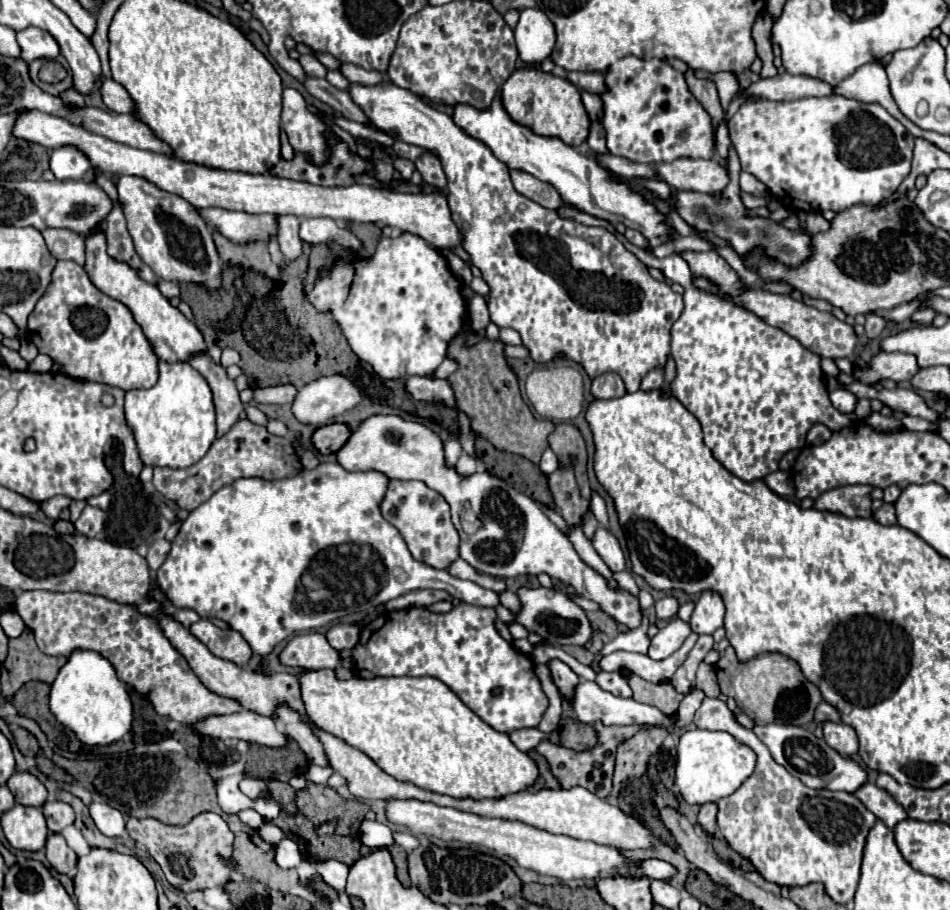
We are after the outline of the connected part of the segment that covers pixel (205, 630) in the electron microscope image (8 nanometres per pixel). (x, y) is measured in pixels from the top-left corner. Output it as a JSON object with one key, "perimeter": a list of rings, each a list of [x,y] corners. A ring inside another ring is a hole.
{"perimeter":[[[200,619],[198,623],[190,625],[190,633],[198,637],[216,657],[232,661],[238,667],[246,667],[252,657],[250,645],[244,641],[244,637],[238,631],[220,629],[208,619]]]}

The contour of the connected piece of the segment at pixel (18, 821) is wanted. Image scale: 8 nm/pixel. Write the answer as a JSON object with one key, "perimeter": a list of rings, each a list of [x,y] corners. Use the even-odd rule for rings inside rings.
{"perimeter":[[[16,803],[2,815],[2,829],[8,843],[14,849],[38,851],[44,847],[48,837],[46,819],[40,807],[24,807]]]}

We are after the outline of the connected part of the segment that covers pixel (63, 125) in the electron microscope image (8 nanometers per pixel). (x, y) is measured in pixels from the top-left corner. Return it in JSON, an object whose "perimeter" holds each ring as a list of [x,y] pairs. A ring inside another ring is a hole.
{"perimeter":[[[20,111],[16,113],[16,127],[12,127],[12,135],[24,141],[32,141],[44,147],[62,147],[76,145],[82,153],[88,155],[90,163],[98,167],[102,173],[116,175],[140,175],[164,191],[176,193],[190,201],[194,207],[220,207],[228,211],[244,211],[248,215],[276,213],[276,215],[296,215],[296,217],[330,217],[340,221],[354,223],[384,223],[414,235],[420,235],[430,245],[438,249],[454,249],[460,247],[460,231],[456,231],[456,223],[452,223],[452,213],[448,211],[446,195],[432,193],[394,193],[388,189],[374,189],[368,185],[350,185],[350,187],[320,187],[306,181],[282,179],[276,175],[252,175],[242,171],[222,171],[198,163],[186,163],[176,157],[168,157],[162,153],[134,149],[124,143],[116,143],[108,137],[90,133],[84,127],[68,123],[56,115],[48,115],[42,111]]]}

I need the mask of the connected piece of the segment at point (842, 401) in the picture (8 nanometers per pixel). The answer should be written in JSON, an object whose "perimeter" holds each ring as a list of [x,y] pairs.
{"perimeter":[[[842,387],[830,393],[830,401],[842,413],[852,413],[854,411],[854,405],[856,405],[856,397],[850,391],[844,391]]]}

